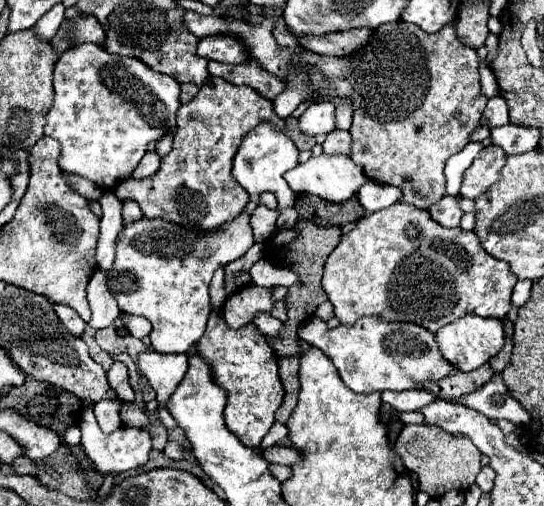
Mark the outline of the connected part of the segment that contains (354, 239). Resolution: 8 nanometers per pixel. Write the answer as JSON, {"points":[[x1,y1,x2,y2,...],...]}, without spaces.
{"points":[[394,203,392,207,364,215,354,223,338,247,328,255,322,285,334,305,336,317,344,325,356,323,364,315,374,315,388,321,418,323,436,333,440,327,468,313,504,319,512,307,510,295,516,281,518,279,512,275,508,263,486,253,474,231,442,227,432,221,428,211,416,209,408,203]]}

